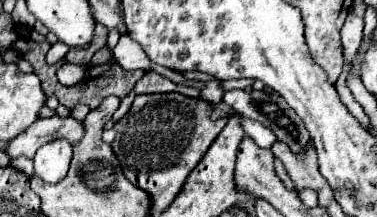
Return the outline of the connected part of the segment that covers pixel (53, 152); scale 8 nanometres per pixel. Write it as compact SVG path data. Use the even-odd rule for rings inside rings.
M64 139L48 141L34 155L36 175L42 177L46 183L58 183L68 173L70 159L72 159L70 141L64 141Z

